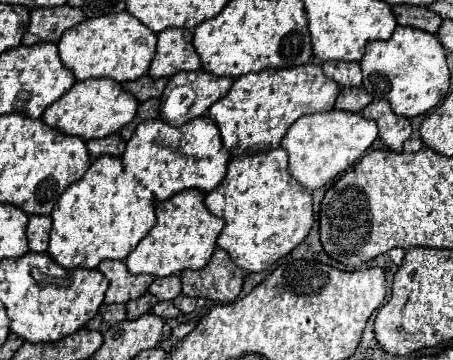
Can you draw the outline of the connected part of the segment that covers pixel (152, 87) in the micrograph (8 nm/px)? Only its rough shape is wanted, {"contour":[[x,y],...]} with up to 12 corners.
{"contour":[[143,75],[139,81],[123,83],[137,101],[161,97],[165,79]]}

